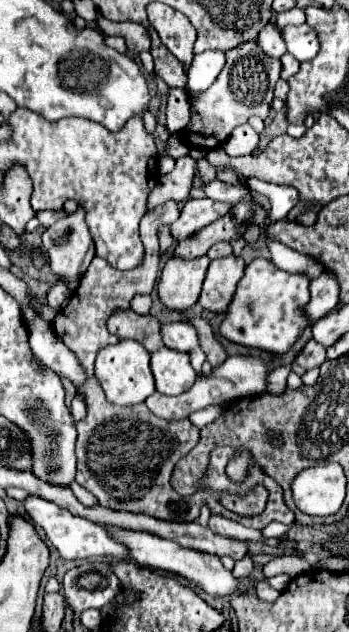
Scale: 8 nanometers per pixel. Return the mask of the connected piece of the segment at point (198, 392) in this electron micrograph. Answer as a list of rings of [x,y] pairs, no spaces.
[[[232,356],[224,364],[214,368],[208,376],[198,376],[190,390],[186,390],[186,392],[182,392],[178,396],[164,396],[160,392],[154,392],[146,400],[146,406],[158,418],[164,418],[164,420],[182,420],[182,418],[188,418],[192,412],[202,410],[202,408],[206,408],[210,404],[222,404],[222,402],[232,400],[232,398],[246,398],[246,396],[262,394],[264,388],[266,388],[266,376],[268,376],[266,364],[260,358]]]

